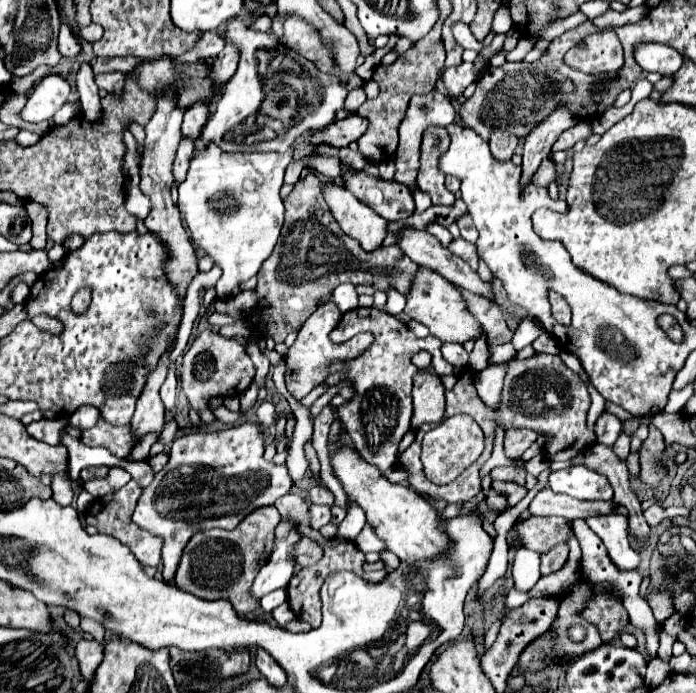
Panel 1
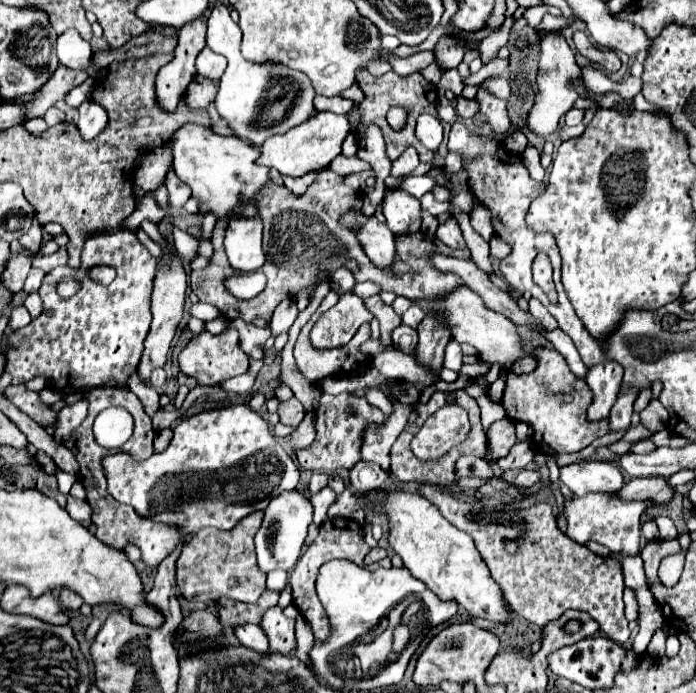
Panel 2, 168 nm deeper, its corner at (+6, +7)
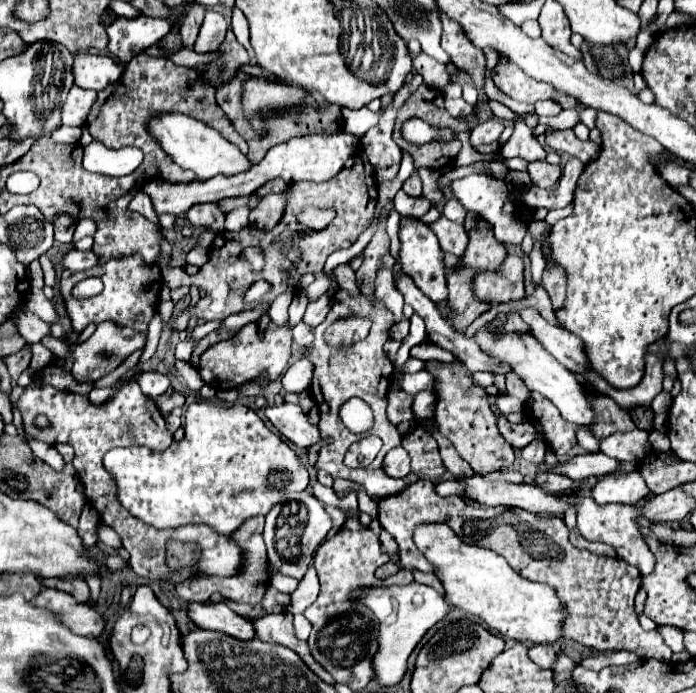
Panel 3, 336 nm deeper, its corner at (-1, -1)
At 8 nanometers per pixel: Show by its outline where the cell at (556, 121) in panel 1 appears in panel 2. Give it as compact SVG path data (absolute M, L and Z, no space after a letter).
M557 31L545 33L539 41L539 51L541 51L541 59L539 59L539 77L537 77L537 85L539 85L539 93L535 95L535 103L531 107L529 113L529 129L537 135L537 137L547 137L551 133L555 133L559 129L559 121L561 117L573 107L573 103L577 101L577 93L571 89L571 83L575 79L581 77L581 67L575 61L575 53L571 51L571 47L567 45L565 37Z

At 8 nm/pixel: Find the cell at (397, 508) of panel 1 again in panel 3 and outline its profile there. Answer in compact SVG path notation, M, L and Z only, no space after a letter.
M444 523L418 525L414 529L414 543L434 567L434 575L440 579L450 605L482 619L486 627L502 633L506 639L522 643L552 643L562 637L562 605L554 589L520 577L498 553L464 543Z

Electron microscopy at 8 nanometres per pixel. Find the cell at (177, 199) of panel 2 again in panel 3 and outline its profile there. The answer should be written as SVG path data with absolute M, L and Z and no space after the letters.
M196 203L188 209L186 219L192 227L208 227L216 233L224 231L224 213L218 211L216 203Z

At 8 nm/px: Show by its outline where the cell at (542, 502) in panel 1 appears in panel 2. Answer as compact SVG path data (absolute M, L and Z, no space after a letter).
M643 477L643 479L631 479L623 485L619 491L619 497L623 499L651 499L657 503L669 503L673 499L675 489L669 485L669 479L665 477Z

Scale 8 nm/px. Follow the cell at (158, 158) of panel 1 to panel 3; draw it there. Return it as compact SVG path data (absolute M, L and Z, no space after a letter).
M208 9L206 17L202 21L202 27L200 27L194 51L196 53L208 53L212 49L218 49L222 45L222 41L224 41L226 29L228 29L228 23L226 23L224 15Z

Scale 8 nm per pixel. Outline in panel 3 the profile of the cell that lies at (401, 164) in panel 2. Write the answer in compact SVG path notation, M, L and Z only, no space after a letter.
M414 171L406 181L404 181L404 185L402 185L402 189L408 193L408 195L412 195L412 197L418 197L418 195L422 195L422 181L420 181L420 175L418 175L418 171Z

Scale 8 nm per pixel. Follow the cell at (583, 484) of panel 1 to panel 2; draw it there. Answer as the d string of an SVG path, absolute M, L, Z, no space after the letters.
M581 461L561 467L561 481L575 495L587 495L595 491L617 493L625 483L623 473L613 463L593 463L593 461Z

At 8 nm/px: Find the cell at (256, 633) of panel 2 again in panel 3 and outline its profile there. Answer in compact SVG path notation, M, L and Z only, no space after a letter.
M188 603L188 615L202 629L220 631L240 641L250 641L256 637L252 621L236 615L226 603Z

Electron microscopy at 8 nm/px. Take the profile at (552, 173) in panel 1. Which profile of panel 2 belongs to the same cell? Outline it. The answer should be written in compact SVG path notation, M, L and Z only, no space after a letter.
M527 147L525 153L521 155L521 159L523 159L523 165L527 167L529 175L531 175L535 181L543 181L545 169L543 169L541 163L539 163L539 151L537 151L535 147Z

